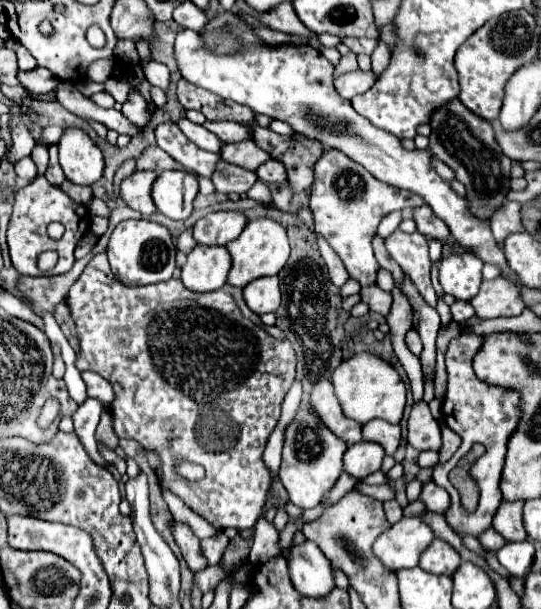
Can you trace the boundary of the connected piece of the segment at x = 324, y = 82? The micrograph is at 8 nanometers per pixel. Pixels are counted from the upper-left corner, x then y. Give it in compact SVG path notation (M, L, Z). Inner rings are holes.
M179 31L177 41L175 41L175 61L179 67L179 73L185 81L209 90L223 99L231 99L235 103L247 105L251 107L253 113L263 113L267 117L279 119L279 121L287 121L293 127L293 133L297 135L305 135L307 139L317 139L323 143L323 149L339 149L341 153L345 153L349 159L353 159L355 163L363 165L373 177L377 177L379 181L393 185L397 189L407 189L413 191L417 195L421 195L425 199L425 203L433 209L433 213L443 219L451 231L451 237L457 245L473 251L483 263L491 263L495 267L499 267L501 277L505 277L507 281L515 283L521 287L521 279L517 279L517 275L513 275L501 247L495 243L493 233L489 229L489 223L475 217L469 211L469 203L459 197L451 185L447 181L443 181L437 171L431 165L431 151L421 151L421 149L405 149L401 145L401 141L397 137L393 137L393 133L383 131L379 127L373 127L373 123L369 123L363 115L359 115L353 107L351 101L343 99L341 95L337 95L335 87L333 87L333 71L335 67L315 49L309 45L245 45L241 47L241 51L233 51L227 55L219 55L219 53L211 53L209 47L205 47L205 43L201 41L199 35L195 35L193 31Z

